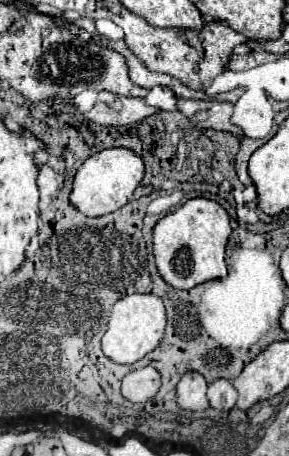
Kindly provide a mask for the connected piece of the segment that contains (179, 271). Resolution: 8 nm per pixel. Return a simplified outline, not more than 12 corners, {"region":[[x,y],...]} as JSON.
{"region":[[188,199],[154,225],[174,289],[226,277],[230,215]]}

